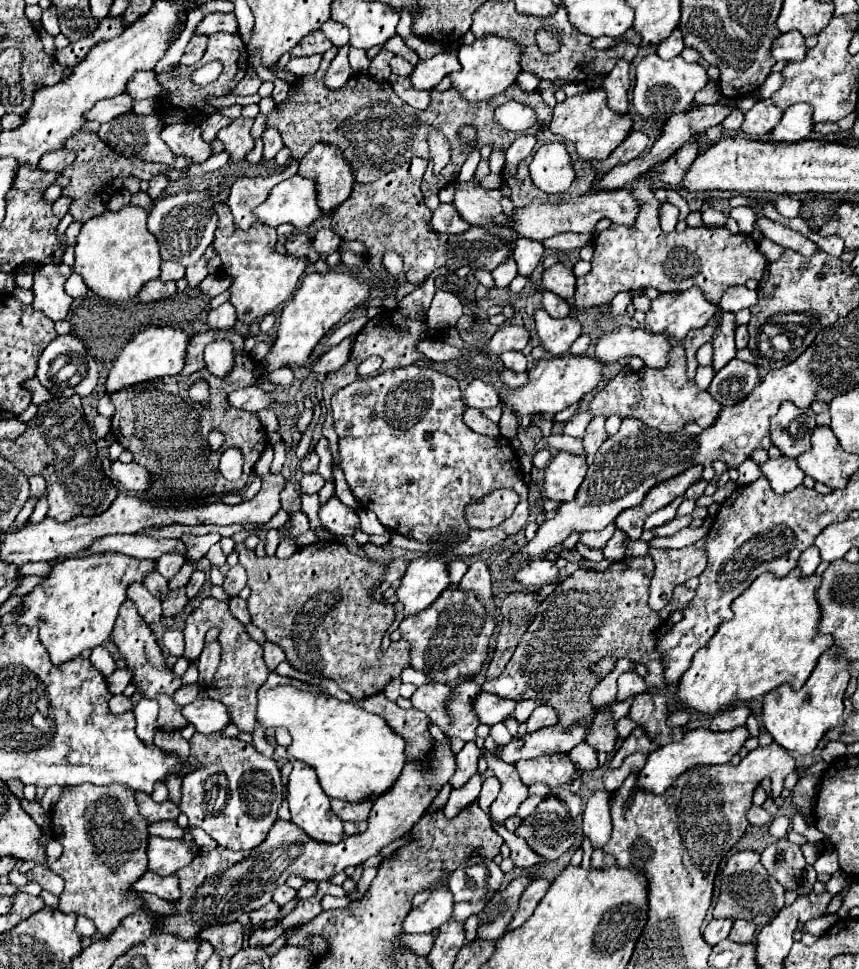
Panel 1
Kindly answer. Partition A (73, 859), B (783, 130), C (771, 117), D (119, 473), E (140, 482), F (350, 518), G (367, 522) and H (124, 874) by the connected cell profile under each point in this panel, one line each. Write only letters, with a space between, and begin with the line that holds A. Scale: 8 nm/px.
A H
B
C
D E
F
G

